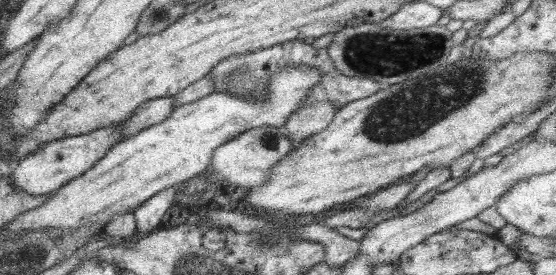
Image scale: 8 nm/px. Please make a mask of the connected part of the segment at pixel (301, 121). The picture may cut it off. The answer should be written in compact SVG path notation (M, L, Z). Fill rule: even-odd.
M316 102L291 113L284 128L293 144L319 133L333 121L336 108L329 102Z

